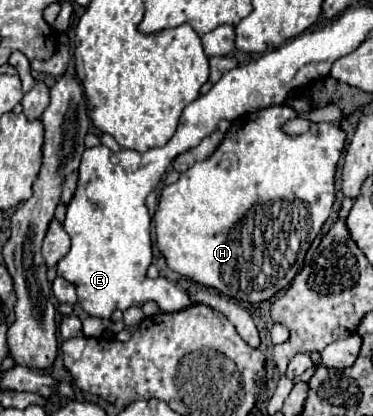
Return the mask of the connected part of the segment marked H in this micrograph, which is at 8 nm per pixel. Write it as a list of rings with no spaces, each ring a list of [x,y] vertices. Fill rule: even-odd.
[[[280,105],[236,119],[212,157],[194,163],[174,185],[162,189],[154,213],[156,243],[172,271],[186,275],[204,287],[214,287],[230,299],[248,303],[266,301],[290,285],[294,275],[302,269],[310,243],[332,213],[334,173],[346,139],[346,133],[334,123],[312,123],[306,133],[290,137],[282,127],[294,117],[296,111],[292,107]],[[202,197],[208,209],[202,209]],[[254,203],[258,203],[258,237],[254,235],[256,227],[248,225],[244,219]]]

